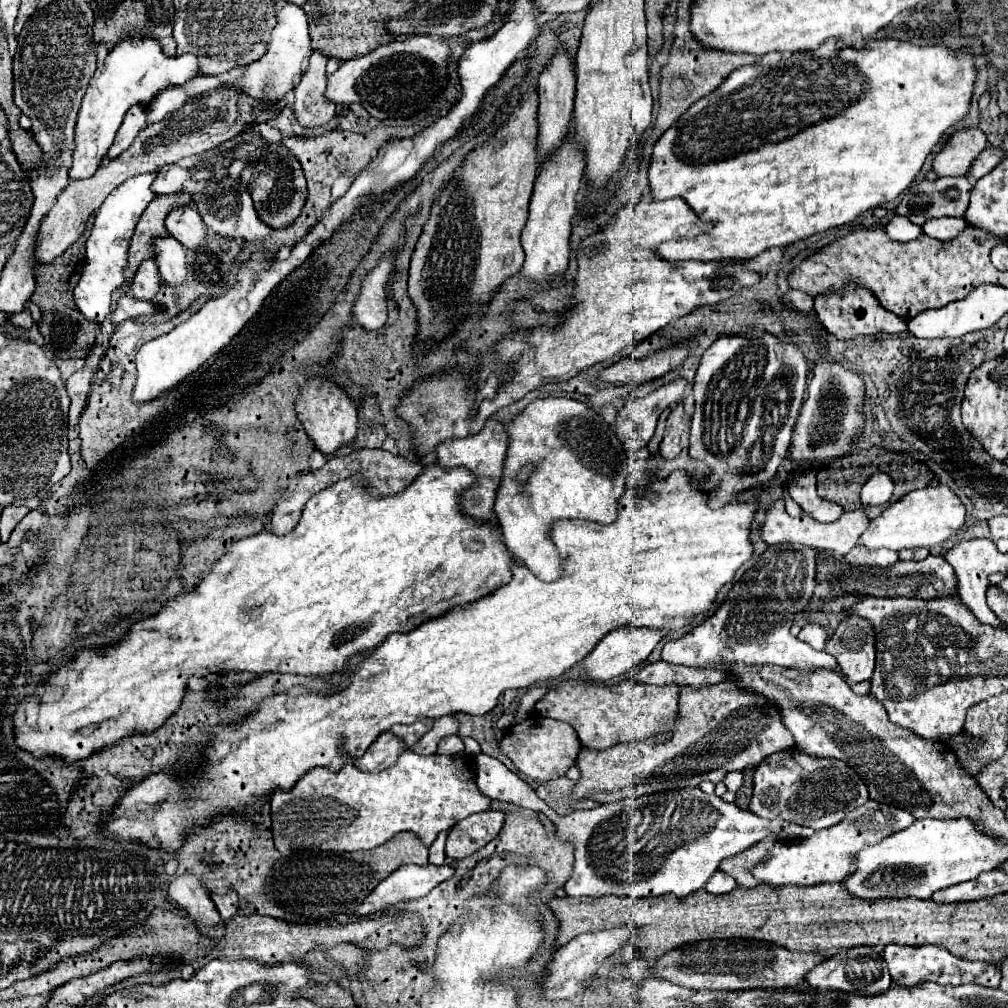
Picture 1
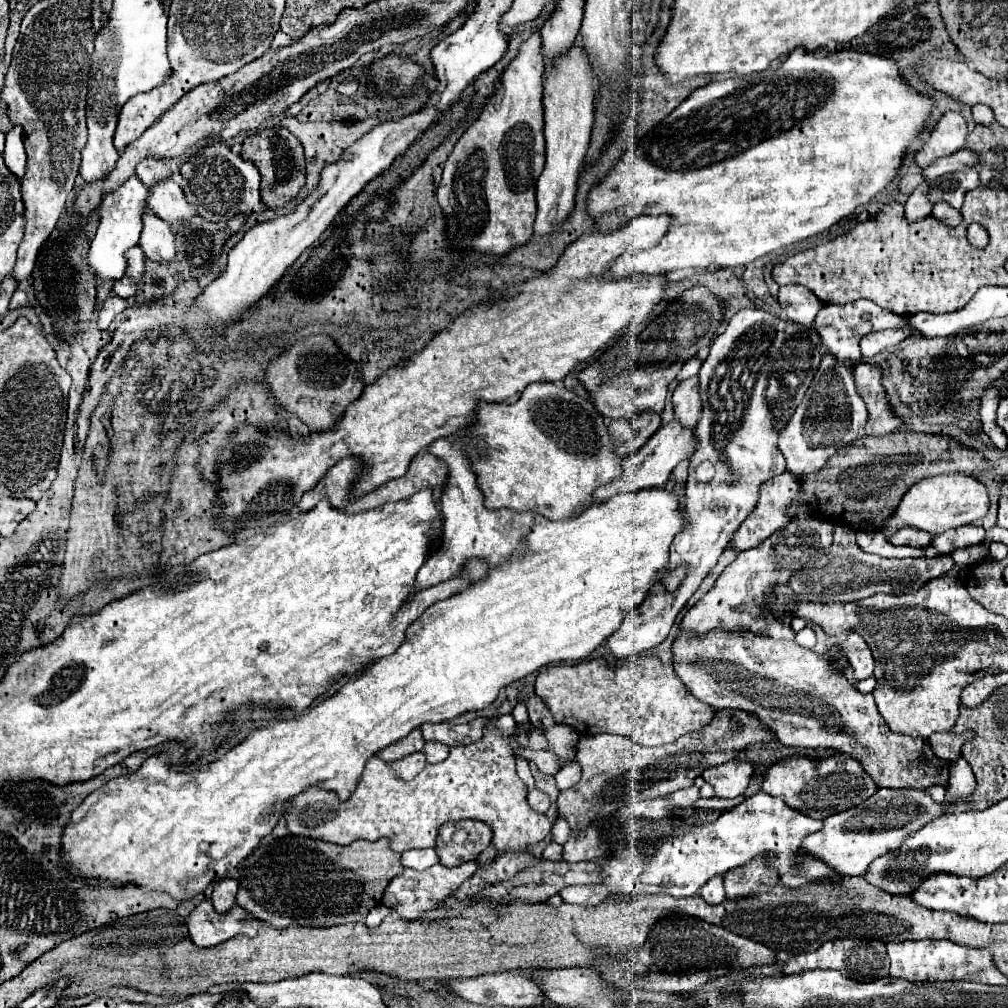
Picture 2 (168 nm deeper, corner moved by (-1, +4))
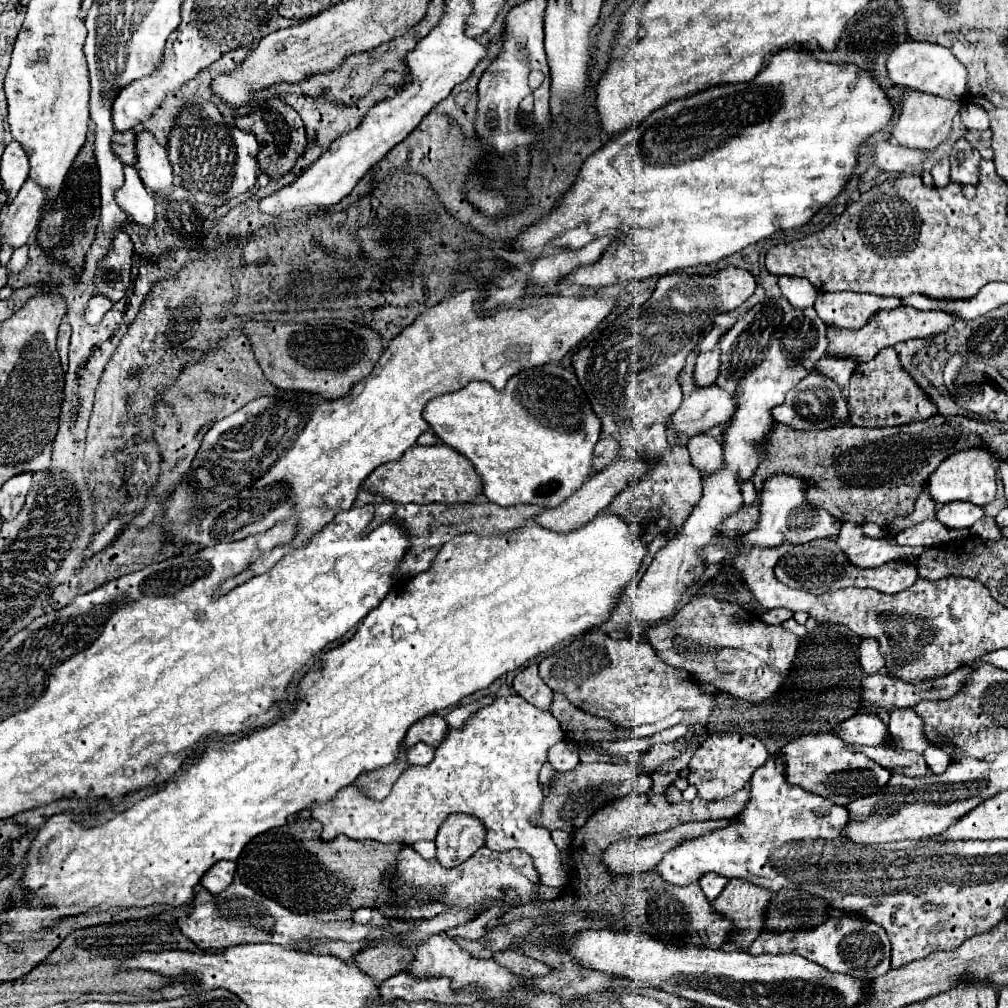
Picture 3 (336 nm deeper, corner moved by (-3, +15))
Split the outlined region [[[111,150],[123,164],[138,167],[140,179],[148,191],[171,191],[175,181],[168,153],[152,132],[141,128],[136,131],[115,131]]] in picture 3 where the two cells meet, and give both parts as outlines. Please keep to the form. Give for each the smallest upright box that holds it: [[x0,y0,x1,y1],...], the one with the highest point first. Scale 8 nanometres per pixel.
[[134,129,175,193],[111,130,136,165]]

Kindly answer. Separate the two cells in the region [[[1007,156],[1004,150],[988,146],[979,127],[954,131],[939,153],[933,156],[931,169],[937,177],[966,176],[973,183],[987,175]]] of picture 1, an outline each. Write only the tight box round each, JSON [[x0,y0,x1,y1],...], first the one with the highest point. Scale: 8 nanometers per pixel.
[[931,127,988,177],[966,147,1007,183]]

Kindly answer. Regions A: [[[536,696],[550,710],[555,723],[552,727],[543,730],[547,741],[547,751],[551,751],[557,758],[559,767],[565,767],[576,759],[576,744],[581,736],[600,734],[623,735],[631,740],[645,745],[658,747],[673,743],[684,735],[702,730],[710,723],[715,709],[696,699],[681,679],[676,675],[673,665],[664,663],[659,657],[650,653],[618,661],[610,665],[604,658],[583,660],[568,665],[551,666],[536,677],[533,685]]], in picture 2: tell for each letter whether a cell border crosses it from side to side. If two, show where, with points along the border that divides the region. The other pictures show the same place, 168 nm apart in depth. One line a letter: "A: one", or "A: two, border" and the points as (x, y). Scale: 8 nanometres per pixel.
A: two, border (555, 722), (569, 724), (580, 736)

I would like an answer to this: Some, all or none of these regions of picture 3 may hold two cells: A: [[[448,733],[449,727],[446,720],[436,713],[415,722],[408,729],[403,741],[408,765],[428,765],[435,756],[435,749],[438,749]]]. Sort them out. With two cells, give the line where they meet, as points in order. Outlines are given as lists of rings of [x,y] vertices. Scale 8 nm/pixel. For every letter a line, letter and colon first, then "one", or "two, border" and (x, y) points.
A: two, border (406, 749), (420, 741), (427, 743), (434, 749)

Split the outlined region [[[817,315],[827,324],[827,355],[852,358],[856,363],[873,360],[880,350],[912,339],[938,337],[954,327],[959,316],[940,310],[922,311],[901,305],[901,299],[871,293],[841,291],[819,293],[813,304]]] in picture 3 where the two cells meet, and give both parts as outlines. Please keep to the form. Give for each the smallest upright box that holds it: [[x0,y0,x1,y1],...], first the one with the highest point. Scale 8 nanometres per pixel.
[[813,291,901,329],[827,305,959,363]]

